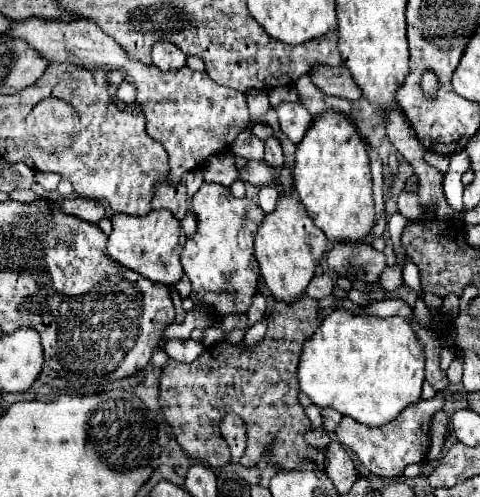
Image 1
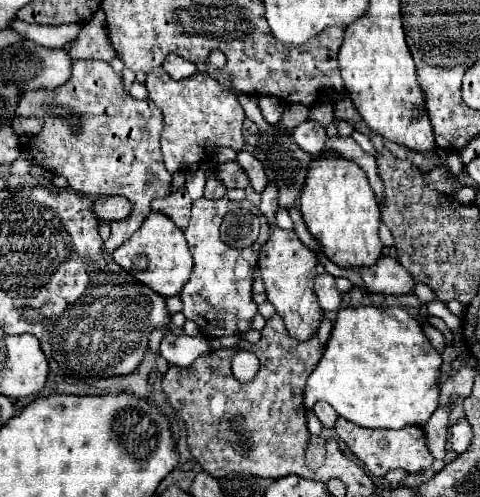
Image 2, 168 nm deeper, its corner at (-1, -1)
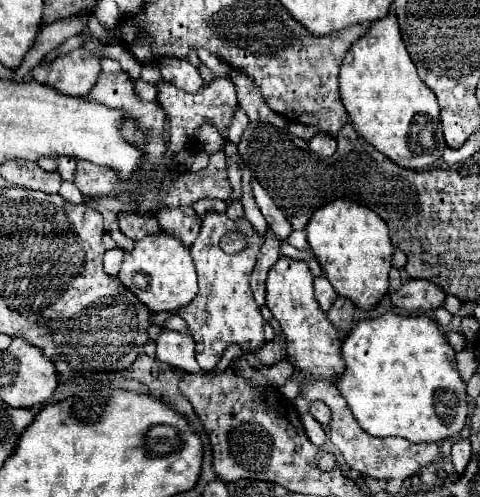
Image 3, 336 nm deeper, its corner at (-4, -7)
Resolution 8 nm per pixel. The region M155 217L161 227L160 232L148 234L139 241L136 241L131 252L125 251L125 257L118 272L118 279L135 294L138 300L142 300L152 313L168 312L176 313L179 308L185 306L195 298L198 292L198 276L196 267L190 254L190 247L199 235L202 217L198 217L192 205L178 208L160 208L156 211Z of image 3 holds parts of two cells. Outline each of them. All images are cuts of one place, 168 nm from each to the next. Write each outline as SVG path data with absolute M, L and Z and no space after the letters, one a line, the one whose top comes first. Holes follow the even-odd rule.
M192 205L178 208L160 208L155 217L165 232L178 236L183 245L190 248L199 235L202 217L198 217Z
M160 230L156 234L148 234L134 244L135 248L131 252L125 251L125 257L118 272L118 279L127 287L131 293L135 294L138 300L142 300L152 313L168 312L176 313L179 308L185 306L195 298L198 292L198 276L196 267L190 254L190 248L183 245L178 236L173 236L170 232Z

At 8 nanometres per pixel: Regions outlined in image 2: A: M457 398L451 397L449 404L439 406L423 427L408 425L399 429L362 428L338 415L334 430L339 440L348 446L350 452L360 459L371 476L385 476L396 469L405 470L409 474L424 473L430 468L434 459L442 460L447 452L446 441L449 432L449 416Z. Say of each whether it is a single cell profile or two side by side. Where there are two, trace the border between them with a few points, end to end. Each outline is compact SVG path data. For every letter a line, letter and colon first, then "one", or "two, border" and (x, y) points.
A: two, border (423, 427), (427, 448), (435, 458)

